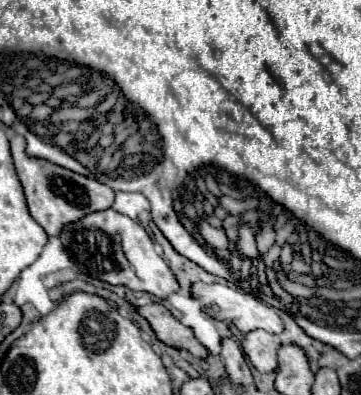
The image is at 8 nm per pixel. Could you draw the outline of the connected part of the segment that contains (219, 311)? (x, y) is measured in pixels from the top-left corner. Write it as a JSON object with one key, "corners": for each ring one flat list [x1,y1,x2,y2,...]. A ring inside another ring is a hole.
{"corners":[[197,282,193,284,193,296,201,300,203,304,203,310,217,318,217,320,225,320,225,322,233,322,241,332,251,332,251,330,257,330,257,328,263,328,271,334,281,334,285,330,285,324,283,320,279,318,277,310,269,304,265,304,263,300,255,298,253,294,249,292,239,292,239,290,233,290,229,286,223,286,223,284,203,284,203,282]]}

